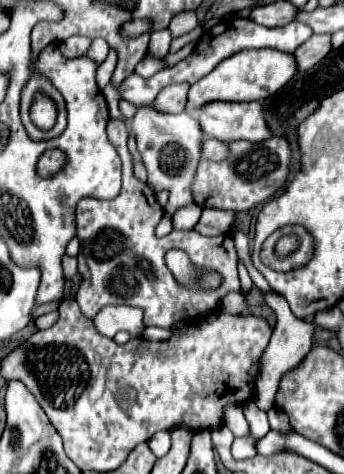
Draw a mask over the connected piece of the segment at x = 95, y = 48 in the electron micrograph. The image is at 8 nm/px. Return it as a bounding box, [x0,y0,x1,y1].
[89,39,109,63]

